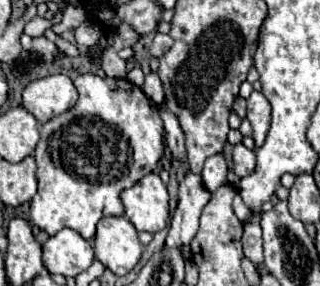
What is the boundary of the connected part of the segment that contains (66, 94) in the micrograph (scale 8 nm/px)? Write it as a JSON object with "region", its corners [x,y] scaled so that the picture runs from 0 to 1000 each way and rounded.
{"region":[[[156,262],[81,297],[69,325],[69,374],[88,381],[119,430],[144,430],[225,381],[238,346],[244,325],[213,262]]]}

